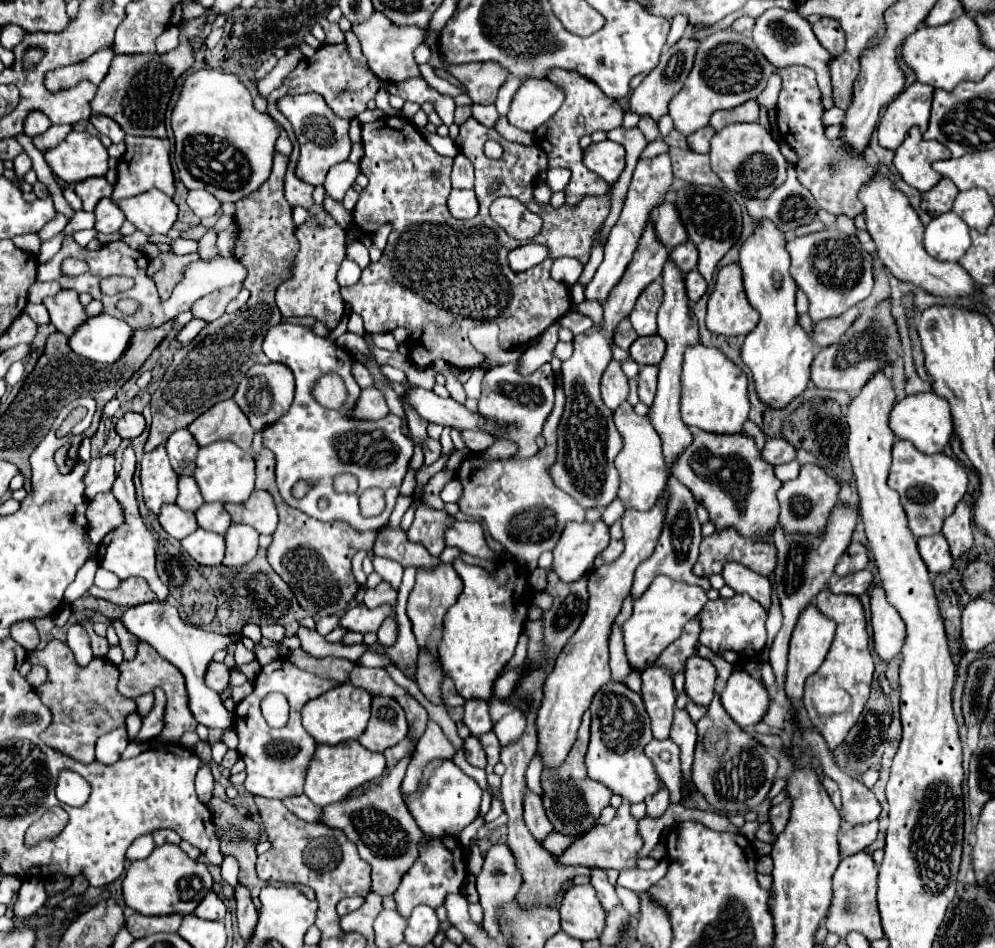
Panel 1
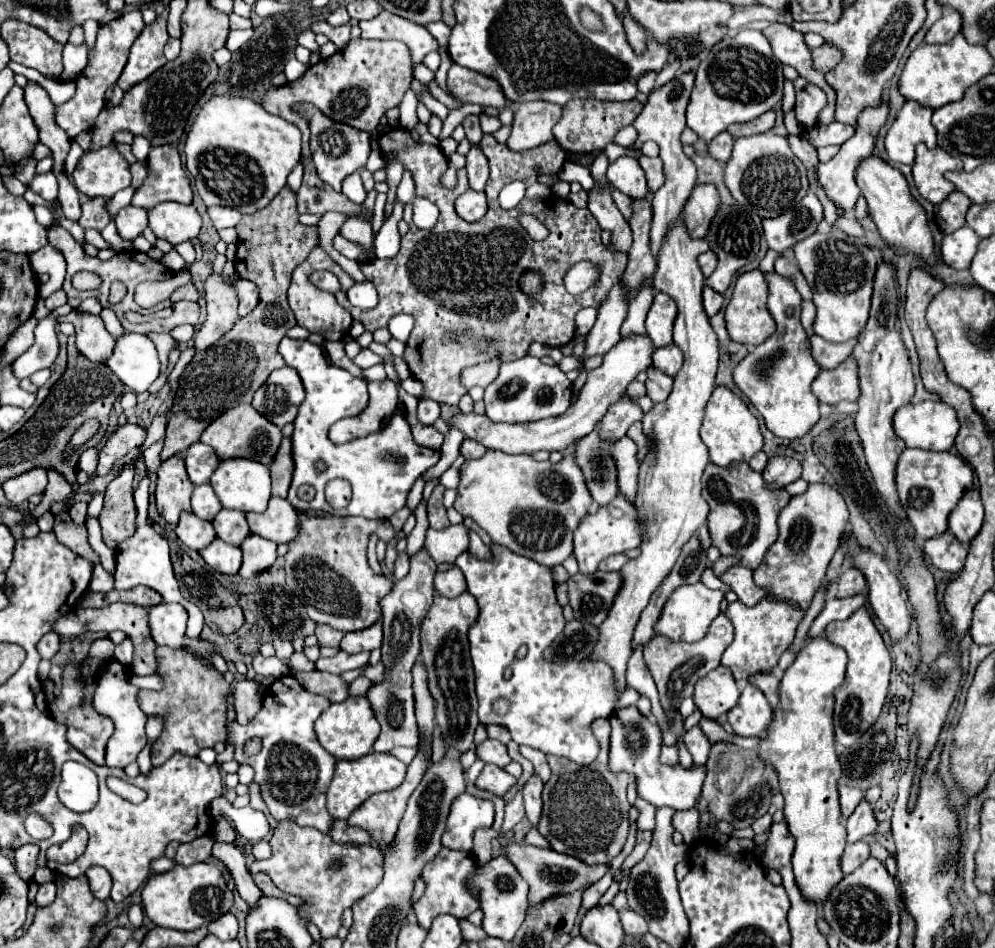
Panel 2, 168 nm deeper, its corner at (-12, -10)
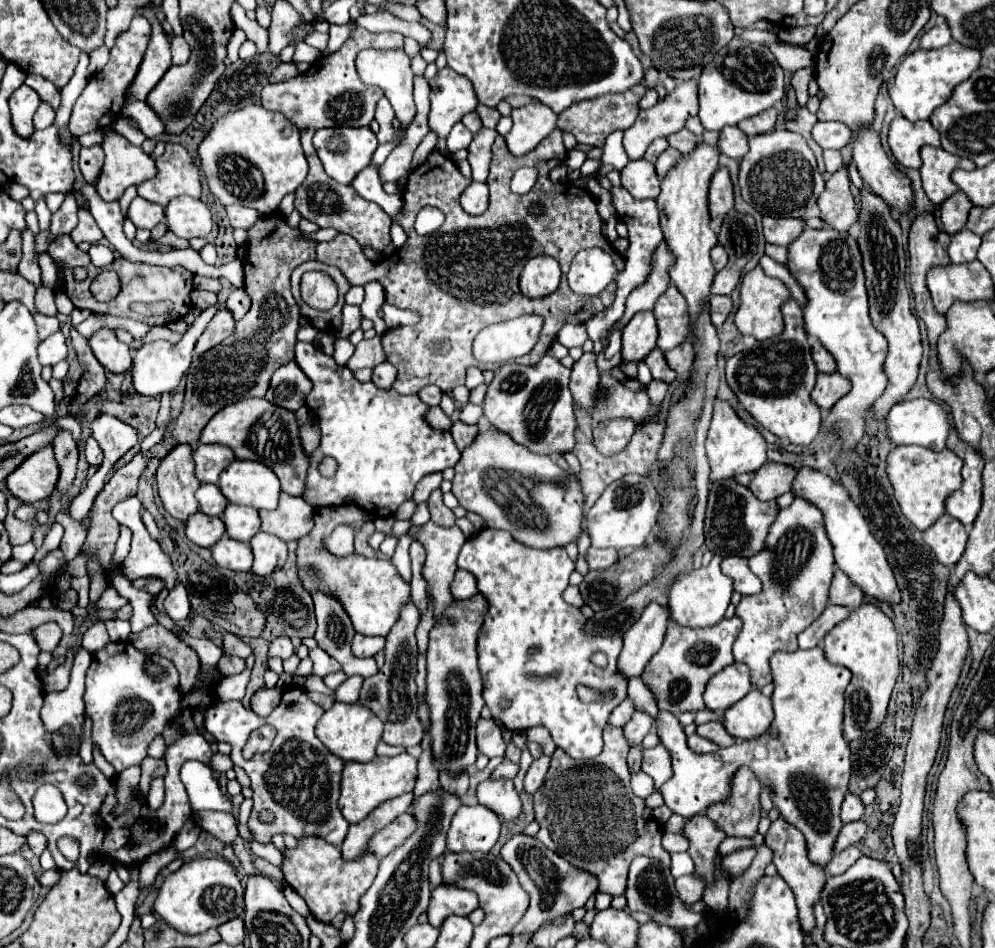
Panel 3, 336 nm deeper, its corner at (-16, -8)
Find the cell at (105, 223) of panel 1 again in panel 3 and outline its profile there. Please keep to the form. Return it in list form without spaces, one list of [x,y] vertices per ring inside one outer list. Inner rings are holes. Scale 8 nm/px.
[[[136,196],[128,208],[128,218],[134,222],[136,228],[152,230],[158,222],[164,220],[164,208]]]

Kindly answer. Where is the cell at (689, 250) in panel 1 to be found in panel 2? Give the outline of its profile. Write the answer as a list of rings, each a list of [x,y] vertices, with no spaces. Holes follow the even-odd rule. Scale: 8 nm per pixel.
[[[708,250],[708,252],[704,252],[704,254],[700,254],[700,256],[698,256],[698,262],[700,262],[700,268],[702,268],[704,276],[708,278],[708,276],[714,272],[716,264],[718,264],[718,256],[716,256],[716,254],[712,254],[712,252]]]

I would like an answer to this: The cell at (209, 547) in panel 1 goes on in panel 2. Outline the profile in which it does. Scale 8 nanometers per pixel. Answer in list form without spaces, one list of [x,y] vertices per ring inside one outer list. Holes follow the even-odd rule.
[[[218,538],[212,544],[208,544],[204,550],[200,550],[200,556],[206,560],[210,568],[222,574],[238,574],[242,564],[242,550]]]

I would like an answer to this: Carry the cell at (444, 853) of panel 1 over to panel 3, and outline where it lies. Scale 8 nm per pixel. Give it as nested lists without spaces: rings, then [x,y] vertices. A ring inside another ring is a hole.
[[[440,884],[430,894],[430,906],[428,906],[428,922],[434,928],[440,928],[444,918],[456,914],[456,916],[468,916],[472,910],[478,908],[478,898],[470,890],[464,890],[456,884]]]

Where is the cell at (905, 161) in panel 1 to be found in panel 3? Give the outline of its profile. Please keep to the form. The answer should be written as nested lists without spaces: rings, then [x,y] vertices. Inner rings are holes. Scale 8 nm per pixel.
[[[922,146],[922,186],[926,196],[932,200],[932,204],[942,204],[950,194],[958,190],[958,186],[950,180],[952,170],[956,168],[976,168],[972,160],[960,158],[956,154],[946,152],[944,148],[934,146]]]

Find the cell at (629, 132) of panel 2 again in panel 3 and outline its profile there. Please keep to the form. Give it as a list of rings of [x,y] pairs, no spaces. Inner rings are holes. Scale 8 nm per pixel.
[[[620,130],[612,132],[612,134],[606,138],[602,162],[604,162],[604,164],[626,164],[626,162],[628,162],[626,152],[624,152],[624,148],[622,148],[622,132],[620,132]]]

